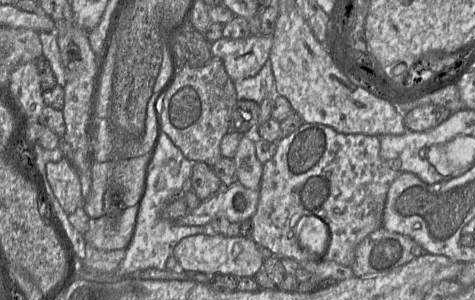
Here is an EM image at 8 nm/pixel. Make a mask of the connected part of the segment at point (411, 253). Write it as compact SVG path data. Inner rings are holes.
M380 228L357 245L351 268L356 277L383 274L424 253L423 248L409 236Z

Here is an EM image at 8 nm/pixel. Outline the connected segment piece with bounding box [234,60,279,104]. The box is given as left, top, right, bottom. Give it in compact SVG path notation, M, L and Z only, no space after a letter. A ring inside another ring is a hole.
M268 60L253 77L234 81L238 100L252 100L260 104L265 98L276 99L279 93L276 90L272 64Z

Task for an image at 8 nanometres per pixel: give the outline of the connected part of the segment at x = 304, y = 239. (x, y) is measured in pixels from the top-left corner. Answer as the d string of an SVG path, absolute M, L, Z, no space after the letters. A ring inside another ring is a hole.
M304 216L296 226L299 245L317 255L323 255L329 245L330 233L327 224L317 216Z

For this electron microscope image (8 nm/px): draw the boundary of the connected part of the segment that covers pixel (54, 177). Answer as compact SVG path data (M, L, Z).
M65 158L46 165L47 179L66 213L71 214L84 206L79 176L72 164Z

